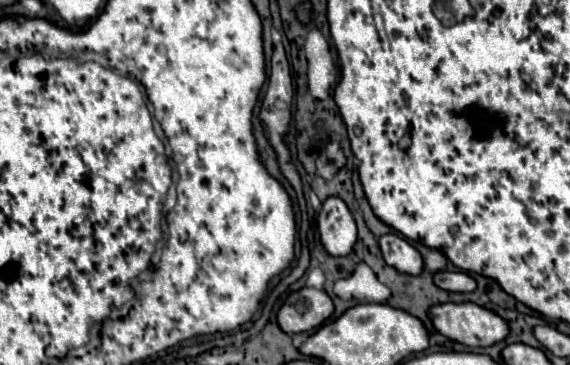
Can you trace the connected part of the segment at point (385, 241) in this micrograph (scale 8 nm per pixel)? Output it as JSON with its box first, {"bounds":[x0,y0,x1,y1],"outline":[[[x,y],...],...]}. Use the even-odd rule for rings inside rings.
{"bounds":[378,233,424,275],"outline":[[[388,233],[388,235],[382,235],[378,239],[378,243],[382,249],[382,257],[390,267],[398,269],[400,273],[420,275],[420,271],[424,267],[422,255],[404,237],[400,237],[396,233]]]}

